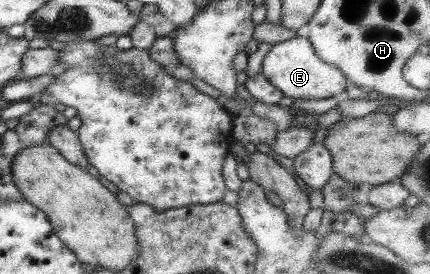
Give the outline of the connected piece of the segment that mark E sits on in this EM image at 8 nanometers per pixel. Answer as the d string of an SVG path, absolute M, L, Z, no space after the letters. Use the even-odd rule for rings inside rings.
M295 36L281 43L274 43L264 49L265 56L262 59L259 71L275 89L282 93L283 97L316 100L343 96L346 81L343 73L336 67L319 59L307 38Z

